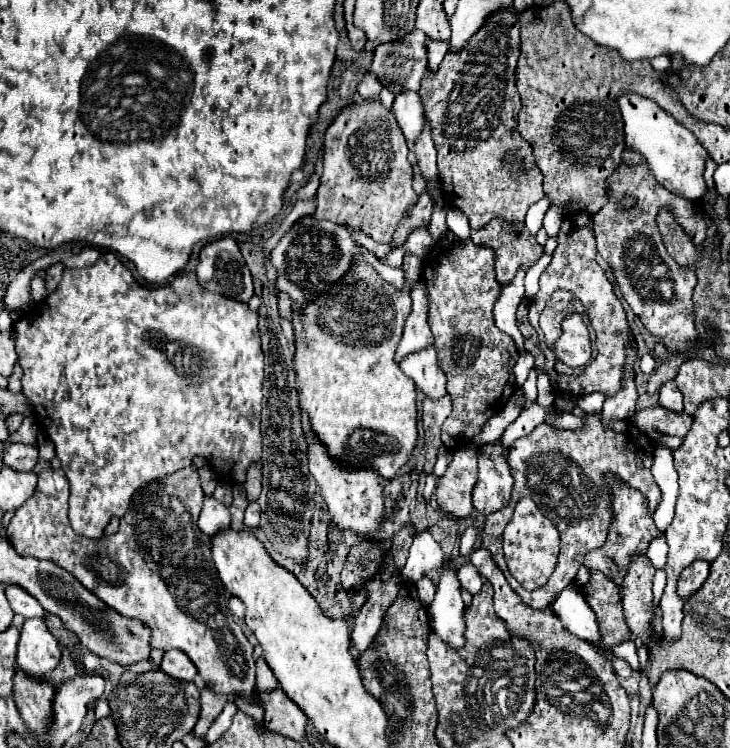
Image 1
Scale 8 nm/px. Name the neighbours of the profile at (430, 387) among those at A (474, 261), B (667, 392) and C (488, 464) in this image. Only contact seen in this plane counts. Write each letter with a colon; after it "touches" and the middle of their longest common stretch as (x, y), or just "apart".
A: touches (441, 366)
B: apart
C: apart

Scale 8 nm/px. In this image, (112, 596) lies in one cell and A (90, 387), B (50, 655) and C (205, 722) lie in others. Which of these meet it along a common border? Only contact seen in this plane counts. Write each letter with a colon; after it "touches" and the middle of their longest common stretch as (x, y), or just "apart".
A: touches (69, 518)
B: apart
C: touches (216, 690)

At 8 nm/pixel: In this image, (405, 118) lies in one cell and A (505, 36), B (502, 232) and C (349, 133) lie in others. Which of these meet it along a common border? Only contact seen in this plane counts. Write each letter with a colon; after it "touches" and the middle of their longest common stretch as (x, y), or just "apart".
A: touches (423, 106)
B: apart
C: touches (399, 126)

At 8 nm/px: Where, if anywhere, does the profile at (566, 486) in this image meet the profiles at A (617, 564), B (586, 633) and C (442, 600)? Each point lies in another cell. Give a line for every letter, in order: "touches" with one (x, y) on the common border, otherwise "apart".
A: touches (610, 504)
B: touches (559, 592)
C: apart

